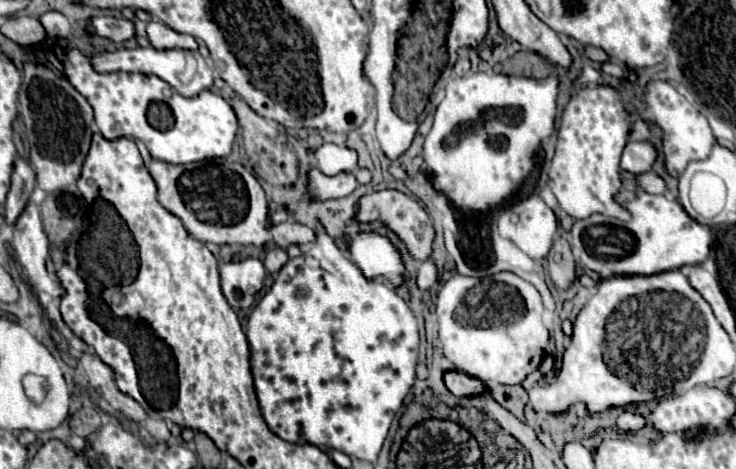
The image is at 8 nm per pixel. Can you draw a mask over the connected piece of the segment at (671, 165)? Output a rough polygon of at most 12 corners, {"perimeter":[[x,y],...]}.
{"perimeter":[[649,82],[643,118],[661,128],[665,168],[709,156],[707,118],[669,82]]}

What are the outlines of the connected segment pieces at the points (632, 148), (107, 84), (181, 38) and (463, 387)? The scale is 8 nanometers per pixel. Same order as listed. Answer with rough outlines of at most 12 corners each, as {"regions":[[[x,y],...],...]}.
{"regions":[[[629,142],[621,168],[643,174],[653,168],[657,148],[651,142]],[[57,38],[41,62],[93,106],[107,140],[141,140],[151,158],[225,158],[229,102],[183,98],[141,72],[101,74]],[[161,22],[147,24],[147,36],[159,50],[197,50],[189,34],[171,30]],[[447,370],[443,382],[459,398],[485,390],[483,382],[457,370]]]}

